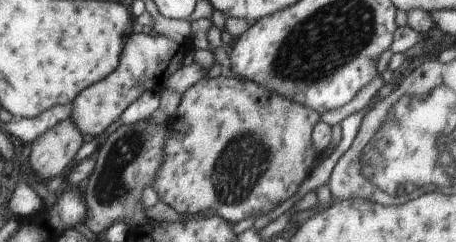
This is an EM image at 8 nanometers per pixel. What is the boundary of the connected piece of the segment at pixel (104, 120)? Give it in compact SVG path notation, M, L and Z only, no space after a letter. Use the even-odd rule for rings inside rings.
M131 33L120 53L115 71L105 79L86 87L74 99L74 109L69 118L74 121L82 135L89 133L101 137L105 129L117 121L131 103L137 103L137 99L141 99L141 95L149 95L149 91L160 92L164 87L164 81L184 66L183 59L189 59L189 53L195 49L192 41L177 43L175 39L161 34L152 36Z

